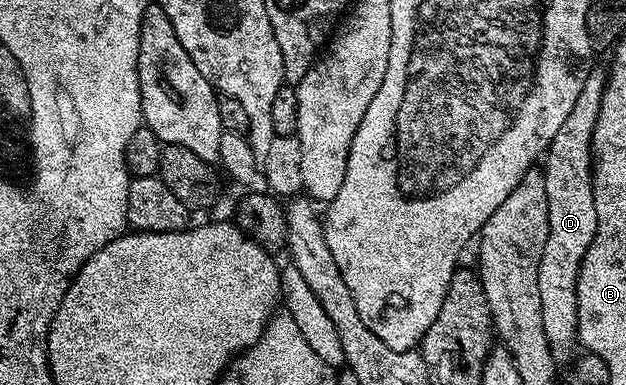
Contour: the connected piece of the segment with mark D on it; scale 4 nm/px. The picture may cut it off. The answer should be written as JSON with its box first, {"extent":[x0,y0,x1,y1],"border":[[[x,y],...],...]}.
{"extent":[538,69,606,364],"border":[[[591,69],[590,74],[584,80],[584,88],[580,88],[580,96],[572,112],[568,112],[568,120],[560,124],[560,132],[547,146],[544,155],[544,173],[546,176],[546,191],[548,192],[548,240],[544,240],[544,252],[540,256],[540,272],[538,283],[540,284],[540,312],[544,316],[544,336],[550,345],[550,355],[555,363],[562,364],[573,356],[578,341],[578,304],[577,284],[580,276],[580,266],[592,240],[596,236],[598,217],[596,216],[596,204],[594,203],[594,172],[592,169],[592,155],[590,141],[592,132],[596,128],[596,120],[600,116],[600,104],[602,103],[602,90],[606,86],[606,74]]]}

